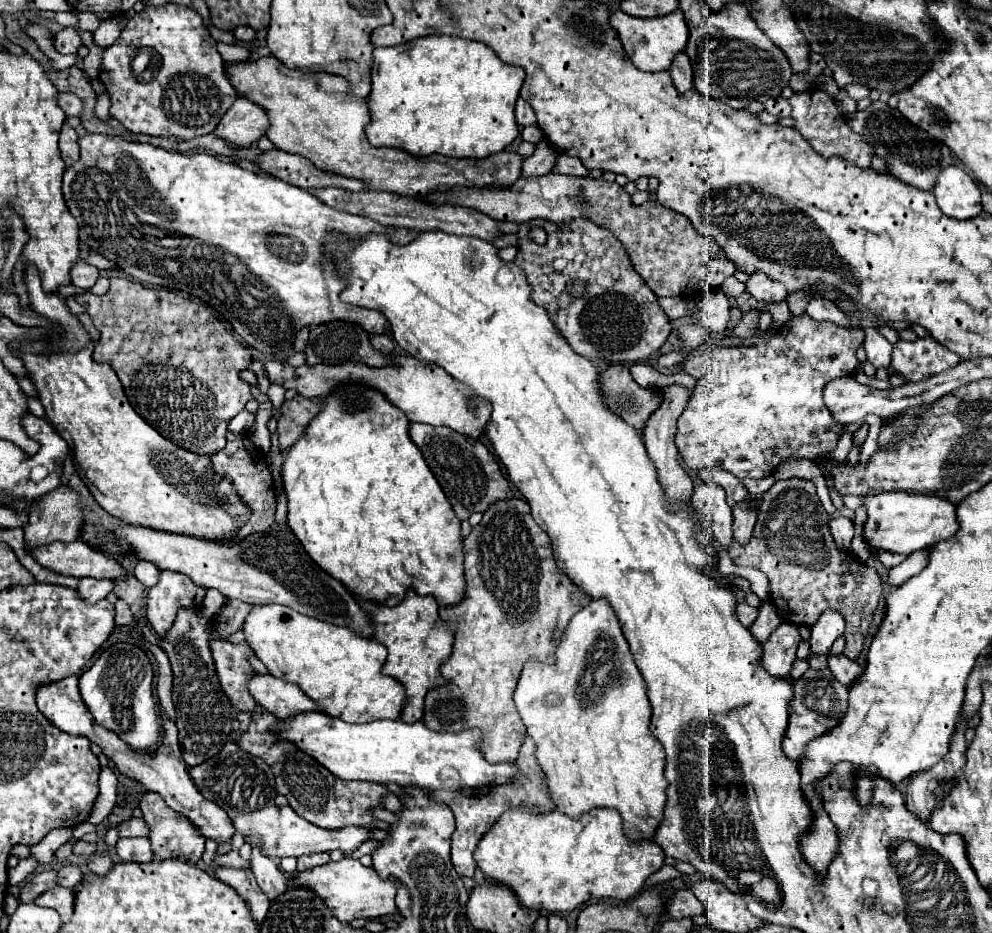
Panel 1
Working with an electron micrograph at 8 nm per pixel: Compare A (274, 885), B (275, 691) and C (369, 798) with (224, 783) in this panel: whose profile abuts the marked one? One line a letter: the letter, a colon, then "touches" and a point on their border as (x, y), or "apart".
A: touches (264, 854)
B: apart
C: touches (320, 826)

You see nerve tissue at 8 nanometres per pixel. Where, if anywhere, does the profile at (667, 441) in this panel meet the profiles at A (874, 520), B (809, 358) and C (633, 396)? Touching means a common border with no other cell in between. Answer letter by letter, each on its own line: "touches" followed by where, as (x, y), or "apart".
A: apart
B: touches (678, 419)
C: touches (647, 421)

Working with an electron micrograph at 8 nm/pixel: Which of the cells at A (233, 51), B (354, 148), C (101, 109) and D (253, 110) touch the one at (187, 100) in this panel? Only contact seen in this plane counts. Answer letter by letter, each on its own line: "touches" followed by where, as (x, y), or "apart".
A: touches (219, 53)
B: touches (229, 80)
C: touches (110, 103)
D: touches (224, 113)

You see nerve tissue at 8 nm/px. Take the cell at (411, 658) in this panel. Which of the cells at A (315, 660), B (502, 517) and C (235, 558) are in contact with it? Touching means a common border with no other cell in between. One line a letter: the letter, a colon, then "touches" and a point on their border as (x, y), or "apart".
A: touches (391, 676)
B: touches (448, 622)
C: touches (369, 616)

